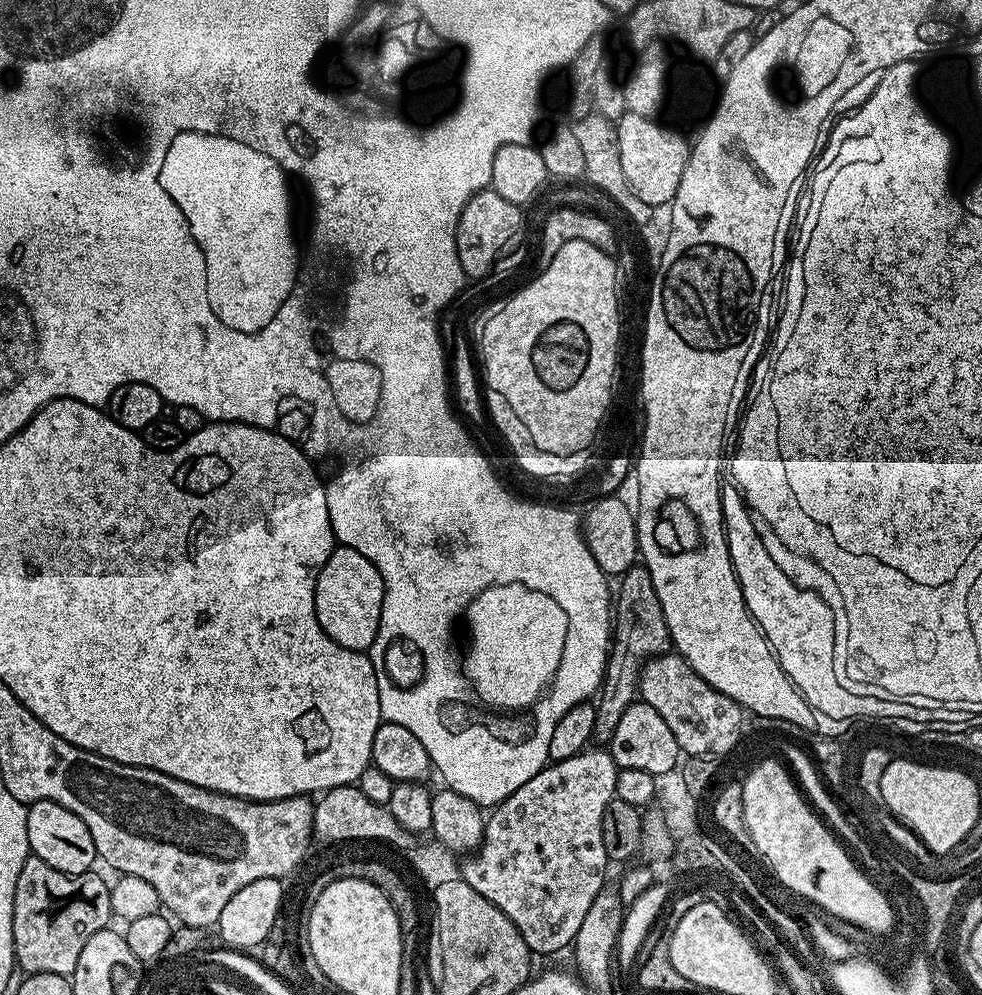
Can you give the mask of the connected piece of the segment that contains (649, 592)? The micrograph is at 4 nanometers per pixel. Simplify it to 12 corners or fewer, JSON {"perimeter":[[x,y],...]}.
{"perimeter":[[643,563],[619,577],[614,635],[596,705],[611,741],[640,675],[673,651]]}

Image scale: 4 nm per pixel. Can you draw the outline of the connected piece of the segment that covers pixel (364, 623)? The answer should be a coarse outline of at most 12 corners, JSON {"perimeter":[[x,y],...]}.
{"perimeter":[[337,545],[316,579],[315,614],[344,649],[369,651],[384,583]]}

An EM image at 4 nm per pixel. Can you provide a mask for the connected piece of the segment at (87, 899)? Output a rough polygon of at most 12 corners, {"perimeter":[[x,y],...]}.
{"perimeter":[[29,855],[12,937],[25,974],[71,977],[113,919],[109,881]]}

